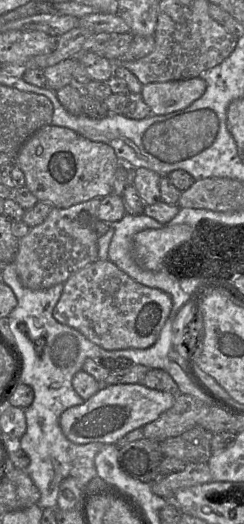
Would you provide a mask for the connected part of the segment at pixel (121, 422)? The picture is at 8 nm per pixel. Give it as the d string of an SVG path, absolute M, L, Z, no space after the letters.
M141 383L101 385L99 391L83 404L66 409L60 416L59 424L66 438L75 444L116 444L130 431L158 419L174 402L173 394L150 389Z

